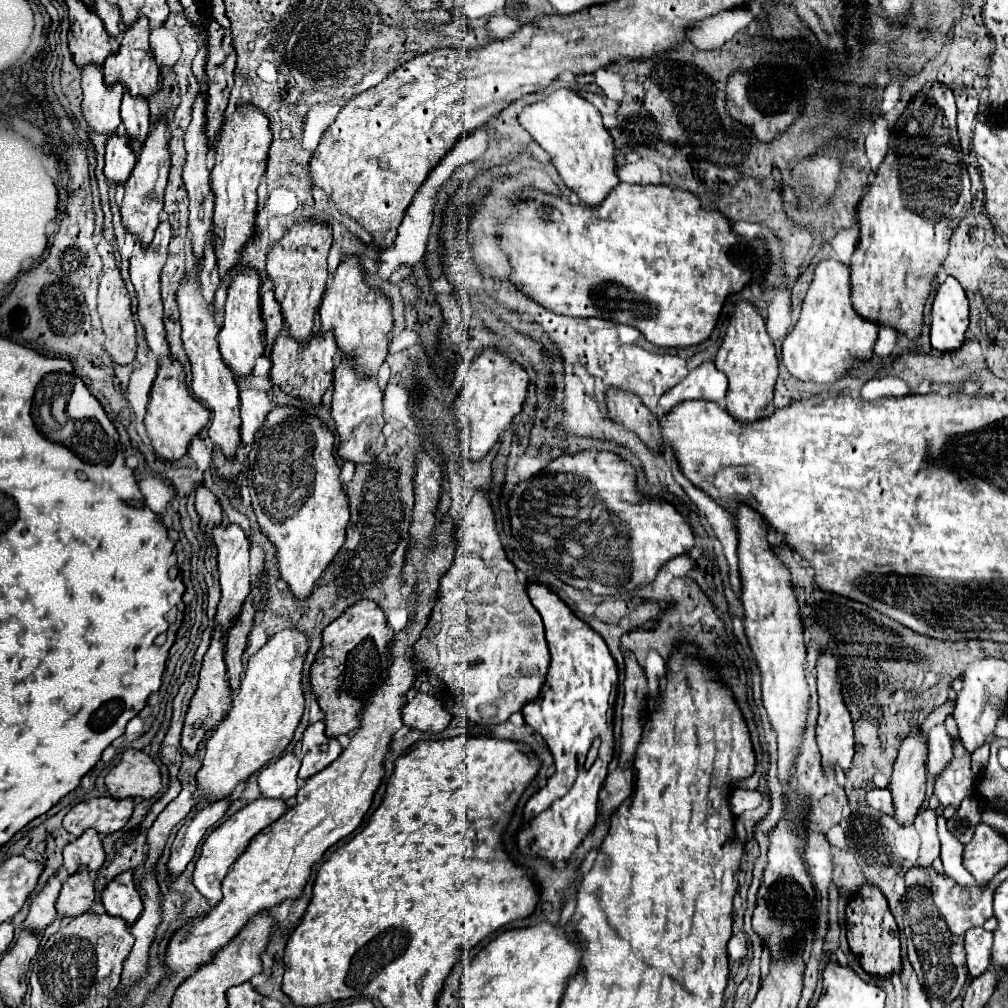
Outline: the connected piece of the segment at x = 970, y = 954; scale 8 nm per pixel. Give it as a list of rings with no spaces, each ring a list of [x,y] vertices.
[[[971,928],[965,934],[967,968],[969,968],[969,975],[973,978],[980,976],[989,968],[991,944],[993,944],[993,934],[983,928]]]

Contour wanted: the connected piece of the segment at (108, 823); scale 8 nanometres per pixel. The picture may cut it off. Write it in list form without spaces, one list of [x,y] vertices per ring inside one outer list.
[[[91,798],[79,802],[65,814],[63,828],[73,836],[81,836],[87,828],[95,828],[99,834],[113,834],[129,822],[133,806],[133,798]]]

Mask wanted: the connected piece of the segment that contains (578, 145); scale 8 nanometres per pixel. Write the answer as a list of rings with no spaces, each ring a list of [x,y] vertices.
[[[561,88],[549,98],[527,106],[519,114],[521,126],[533,136],[533,140],[551,156],[563,182],[581,198],[589,208],[597,208],[607,192],[611,192],[619,178],[615,174],[615,144],[607,128],[603,126],[599,110],[583,100],[577,92]]]

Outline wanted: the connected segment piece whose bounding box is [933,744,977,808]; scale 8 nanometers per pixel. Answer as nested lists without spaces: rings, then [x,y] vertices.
[[[957,744],[953,748],[953,754],[955,754],[953,762],[935,780],[933,794],[937,796],[937,800],[943,808],[947,808],[947,806],[959,808],[963,798],[975,794],[975,784],[977,784],[977,780],[971,772],[971,764],[969,764],[971,756],[963,750],[961,744]]]

